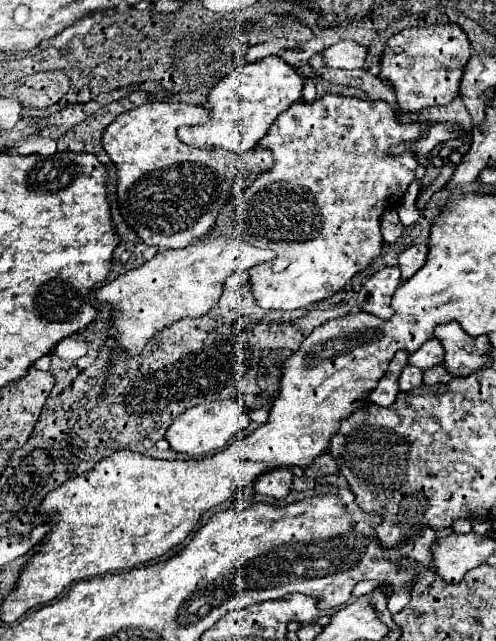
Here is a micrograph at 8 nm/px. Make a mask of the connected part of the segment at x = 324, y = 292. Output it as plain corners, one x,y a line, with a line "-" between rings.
332,93
314,103
298,101
276,119
268,135
264,135
264,139
254,147
272,151
274,165
268,171
262,171
236,199
222,207
208,237
240,237
248,245
272,249
276,253
272,261
260,263
247,271
250,281
241,284
251,288
262,309
292,311
332,297
344,289
348,279
366,269
370,261
380,255
384,241
380,233
380,215
386,209
396,207
408,185
414,181
414,171
418,167
416,159
412,153
390,157
390,145
414,141
426,131
428,123
398,123
394,111
384,101
362,101

